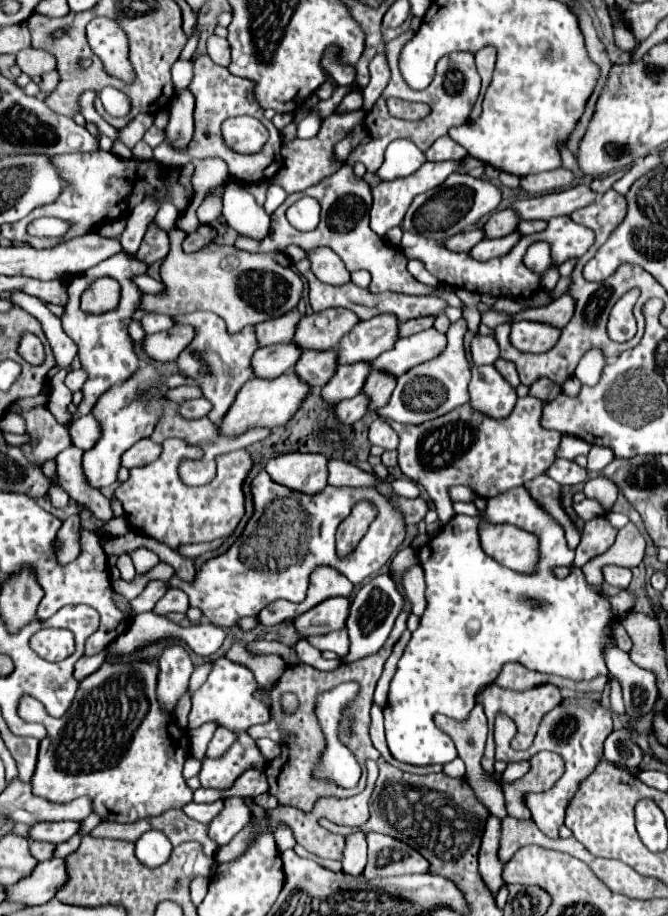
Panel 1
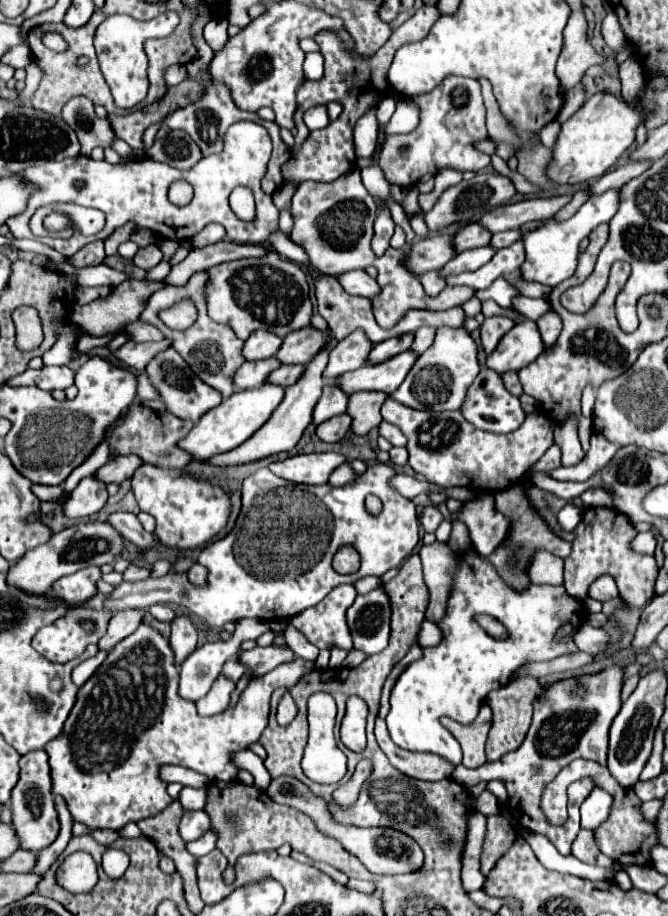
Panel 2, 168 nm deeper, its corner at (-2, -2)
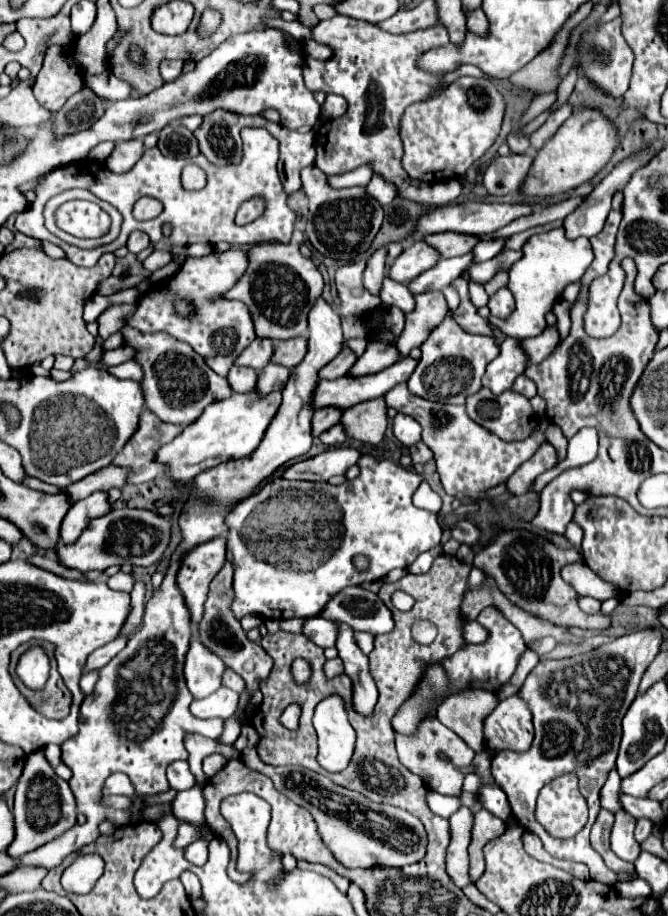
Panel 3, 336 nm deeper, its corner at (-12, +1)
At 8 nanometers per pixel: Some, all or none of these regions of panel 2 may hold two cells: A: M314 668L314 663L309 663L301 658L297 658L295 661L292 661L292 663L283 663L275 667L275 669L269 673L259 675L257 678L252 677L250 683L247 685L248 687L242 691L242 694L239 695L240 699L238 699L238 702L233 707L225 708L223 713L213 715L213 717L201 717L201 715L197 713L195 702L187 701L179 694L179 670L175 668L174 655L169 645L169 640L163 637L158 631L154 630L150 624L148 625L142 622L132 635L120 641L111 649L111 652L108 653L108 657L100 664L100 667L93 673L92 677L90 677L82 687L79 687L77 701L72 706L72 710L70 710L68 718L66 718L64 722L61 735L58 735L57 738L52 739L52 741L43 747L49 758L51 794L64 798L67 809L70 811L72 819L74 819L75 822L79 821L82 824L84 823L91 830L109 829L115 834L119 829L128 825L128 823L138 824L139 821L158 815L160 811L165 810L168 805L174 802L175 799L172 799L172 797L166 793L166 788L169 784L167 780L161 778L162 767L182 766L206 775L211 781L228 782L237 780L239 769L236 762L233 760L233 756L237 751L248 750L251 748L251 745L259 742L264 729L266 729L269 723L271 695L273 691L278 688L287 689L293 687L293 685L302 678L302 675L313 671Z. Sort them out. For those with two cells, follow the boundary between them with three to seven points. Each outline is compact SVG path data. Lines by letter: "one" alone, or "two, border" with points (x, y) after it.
A: one

